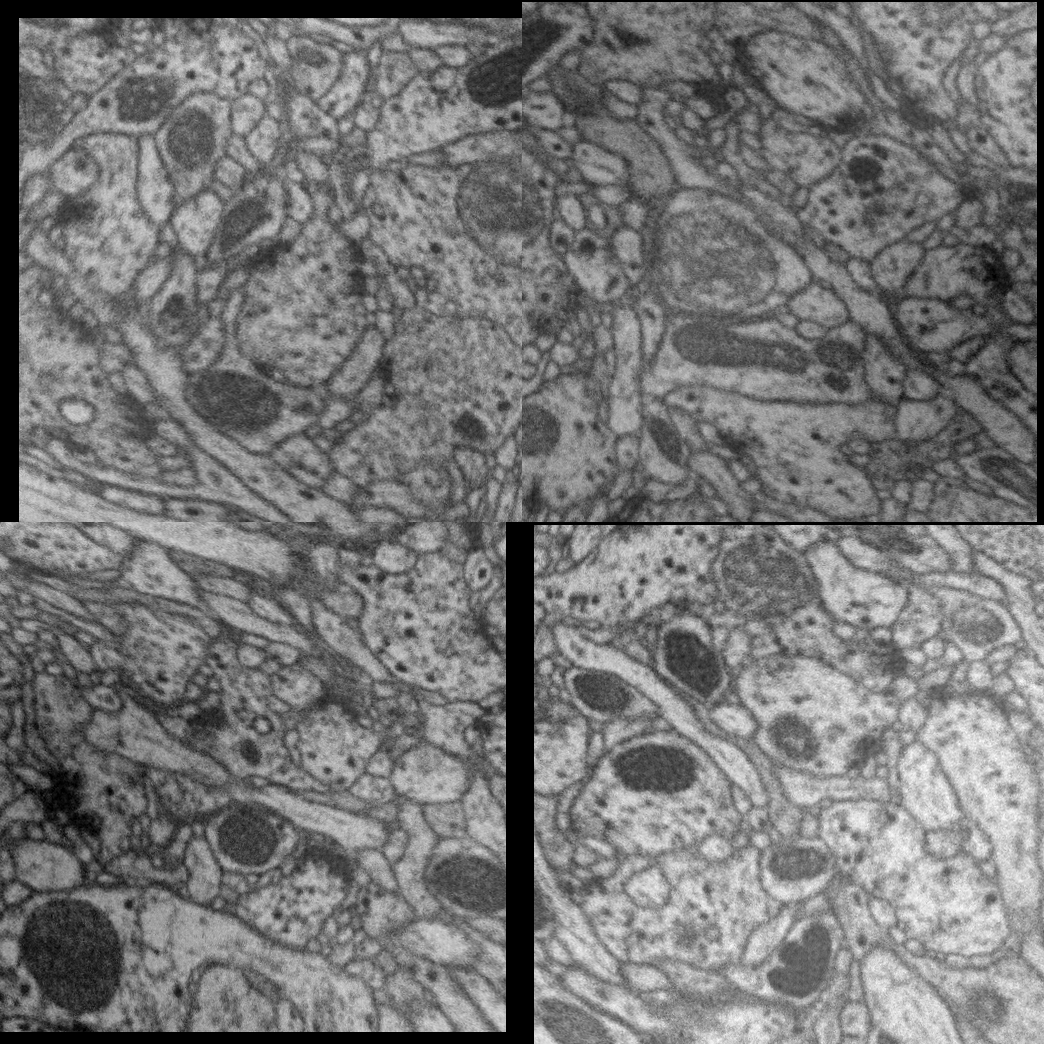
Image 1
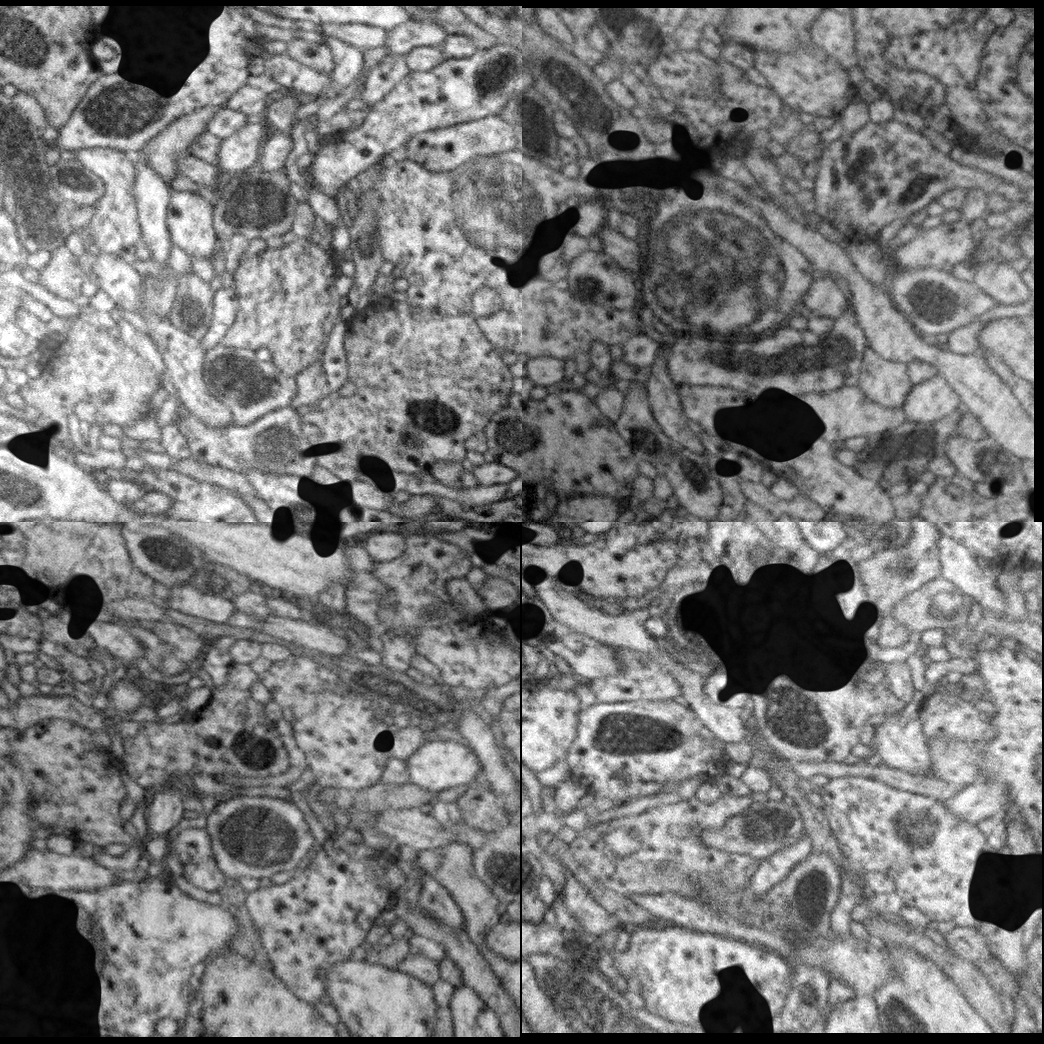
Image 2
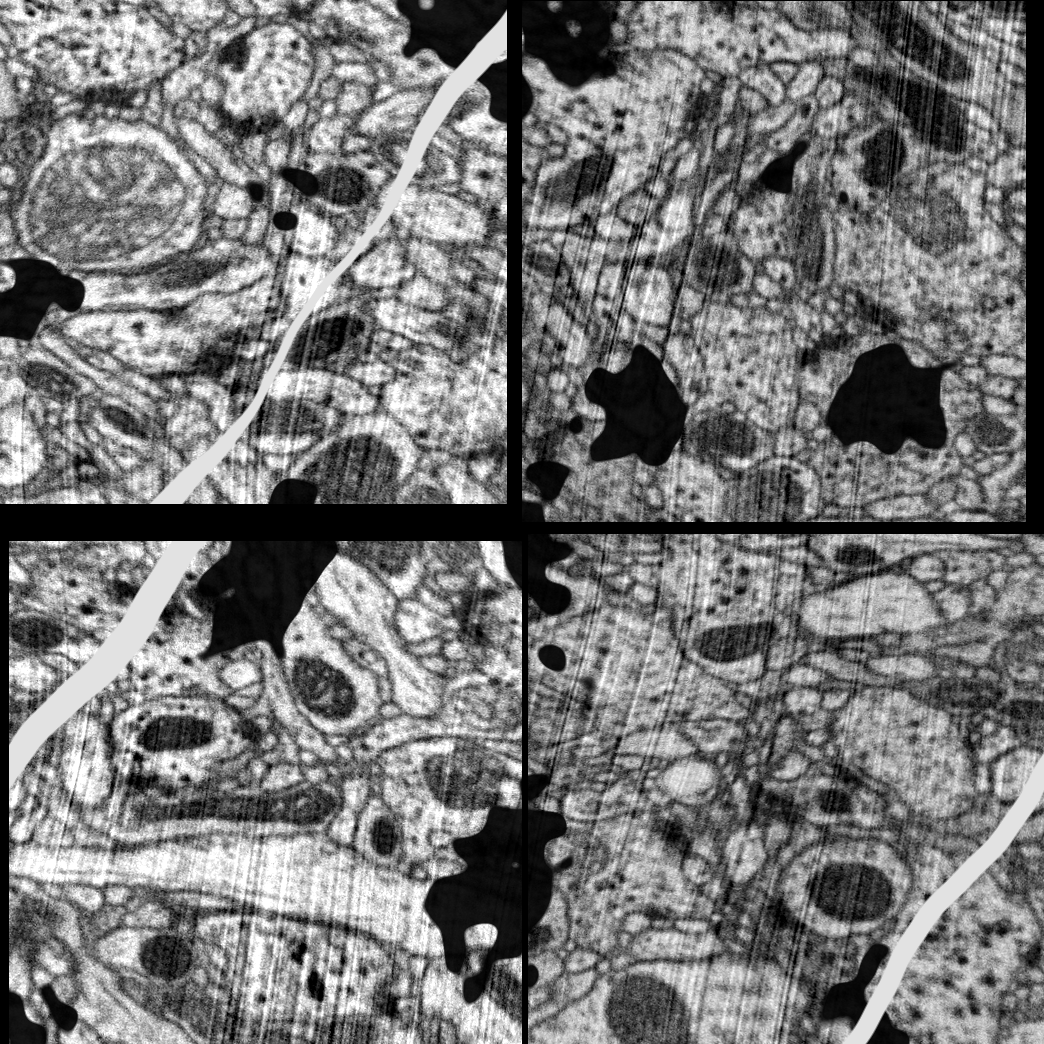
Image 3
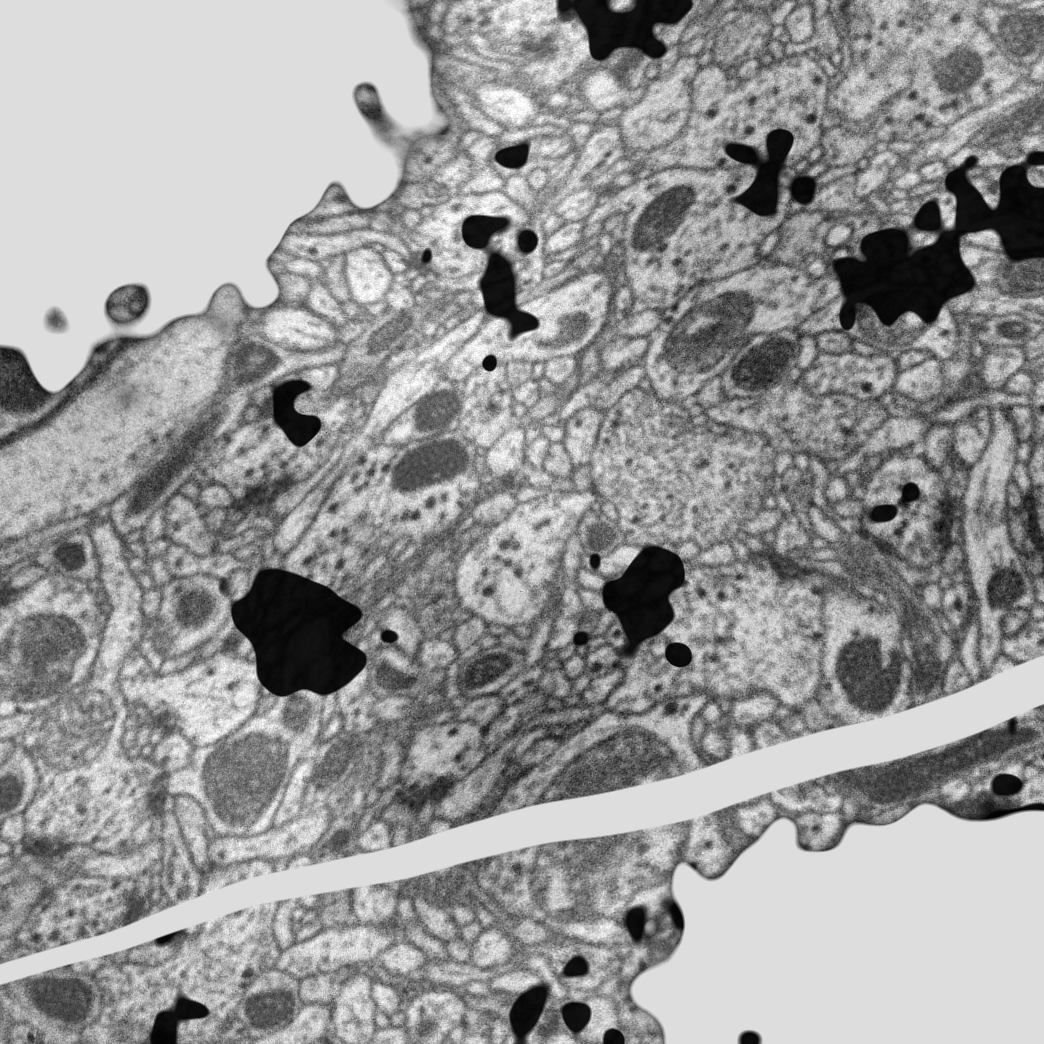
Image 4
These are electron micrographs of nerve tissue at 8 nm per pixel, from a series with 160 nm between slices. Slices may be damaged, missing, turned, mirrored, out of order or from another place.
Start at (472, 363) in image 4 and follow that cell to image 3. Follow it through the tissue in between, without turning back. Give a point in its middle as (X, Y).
(870, 605)

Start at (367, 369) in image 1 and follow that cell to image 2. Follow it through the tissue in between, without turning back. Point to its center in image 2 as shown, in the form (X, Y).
(312, 386)

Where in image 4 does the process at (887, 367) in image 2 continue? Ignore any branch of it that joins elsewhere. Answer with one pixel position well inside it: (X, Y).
(372, 905)

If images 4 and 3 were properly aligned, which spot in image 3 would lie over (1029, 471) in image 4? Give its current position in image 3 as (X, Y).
(657, 164)

